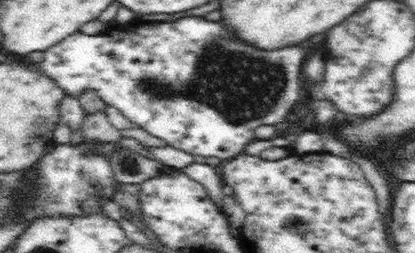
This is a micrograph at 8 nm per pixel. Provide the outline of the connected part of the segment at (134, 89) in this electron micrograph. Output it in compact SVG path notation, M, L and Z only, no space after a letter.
M203 19L145 23L141 33L109 29L109 35L88 35L77 31L49 47L37 67L49 74L67 95L77 95L83 89L95 89L103 101L117 107L133 125L137 124L151 135L165 140L171 147L192 156L228 160L241 154L245 145L253 141L255 127L283 121L289 109L303 95L301 63L307 59L307 53L301 47L265 53L265 50L259 51L243 42L223 37L217 23Z

